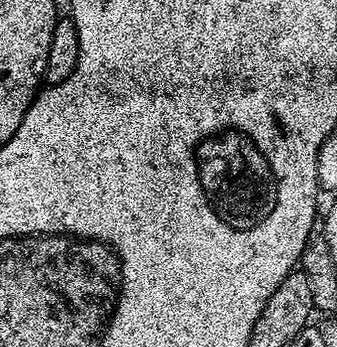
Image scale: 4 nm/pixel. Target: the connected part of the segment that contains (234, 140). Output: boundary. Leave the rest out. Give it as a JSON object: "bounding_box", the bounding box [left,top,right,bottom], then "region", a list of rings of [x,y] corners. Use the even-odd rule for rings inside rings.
{"bounding_box":[192,124,280,228],"region":[[[220,124],[220,128],[212,128],[212,132],[202,135],[204,144],[200,144],[200,152],[192,156],[192,172],[204,172],[204,192],[208,192],[208,200],[212,200],[212,192],[220,196],[220,212],[216,212],[216,220],[220,220],[220,224],[236,224],[236,220],[244,220],[248,228],[268,220],[268,216],[272,216],[272,208],[276,208],[276,199],[280,197],[280,176],[276,176],[276,168],[268,152],[256,144],[256,136],[252,136],[248,128],[240,128],[240,124]],[[244,150],[246,164],[268,170],[252,172],[250,168],[244,174]],[[246,180],[252,184],[244,184]]]}

